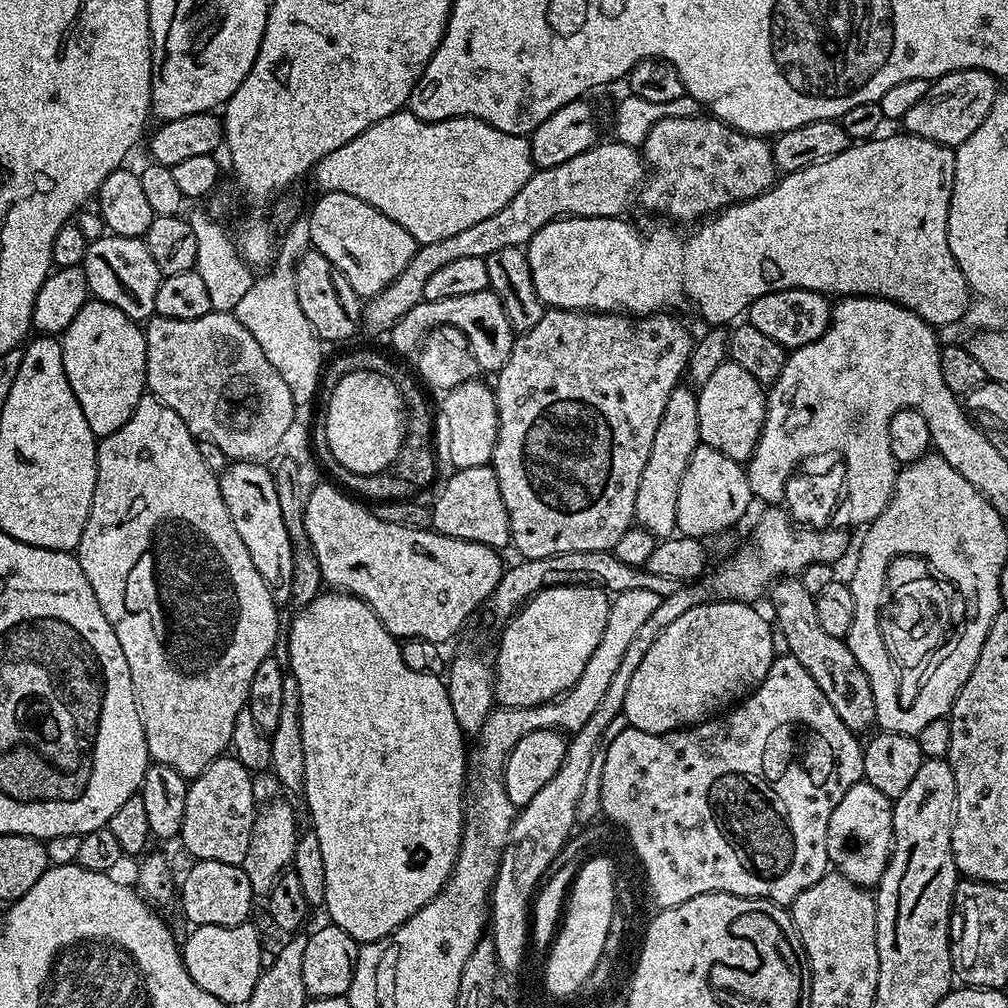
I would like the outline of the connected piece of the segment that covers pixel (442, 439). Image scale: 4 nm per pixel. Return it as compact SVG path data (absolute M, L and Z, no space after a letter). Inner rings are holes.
M477 378L443 393L440 408L434 412L434 443L436 451L452 463L453 469L491 465L494 446L498 442L498 406L491 387Z

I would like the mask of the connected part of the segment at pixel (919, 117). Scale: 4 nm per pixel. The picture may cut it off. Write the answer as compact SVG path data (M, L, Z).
M981 68L954 70L938 77L929 83L926 94L906 111L902 119L903 131L930 142L959 146L966 142L966 138L970 138L970 134L974 134L974 130L978 130L978 126L982 126L986 114L990 114L998 95L996 84L997 77Z

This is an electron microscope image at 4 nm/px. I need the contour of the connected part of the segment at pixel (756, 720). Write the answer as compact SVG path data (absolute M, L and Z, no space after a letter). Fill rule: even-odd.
M780 654L775 657L768 671L768 677L755 688L755 690L743 702L737 703L731 710L709 718L703 724L694 724L683 730L663 732L662 734L650 734L646 730L638 730L631 726L624 729L607 741L602 752L602 759L598 764L600 783L598 790L604 793L604 805L620 823L627 824L629 832L632 832L636 848L644 857L644 863L648 866L648 872L652 879L652 886L656 896L664 904L672 904L689 901L688 896L698 898L698 894L710 894L711 892L725 892L735 896L751 896L758 900L770 900L773 904L781 906L791 905L793 898L802 894L818 878L829 871L830 861L826 850L826 830L830 826L830 814L838 802L842 802L842 794L850 790L850 786L861 783L864 775L864 754L862 744L857 733L851 732L838 718L834 706L822 690L818 690L818 682L806 674L802 662L798 662L792 656Z

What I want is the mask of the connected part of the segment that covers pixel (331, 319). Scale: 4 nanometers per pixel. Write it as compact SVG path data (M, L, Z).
M309 250L302 254L294 279L298 303L322 341L340 344L343 340L350 339L359 330L360 324L362 328L361 296L322 253Z

